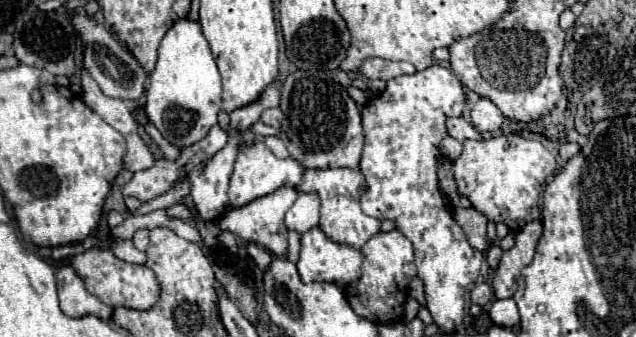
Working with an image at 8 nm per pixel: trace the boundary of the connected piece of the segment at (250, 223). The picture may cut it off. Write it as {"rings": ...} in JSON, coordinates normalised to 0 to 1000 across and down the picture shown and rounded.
{"rings":[[[451,552],[432,564],[429,576],[410,582],[379,617],[357,617],[344,647],[338,647],[338,671],[347,682],[360,682],[366,694],[376,694],[385,718],[398,718],[404,730],[414,730],[417,742],[429,748],[432,760],[451,754],[451,677],[445,665],[448,629],[458,617],[458,605],[467,588],[467,564],[458,564]]]}

